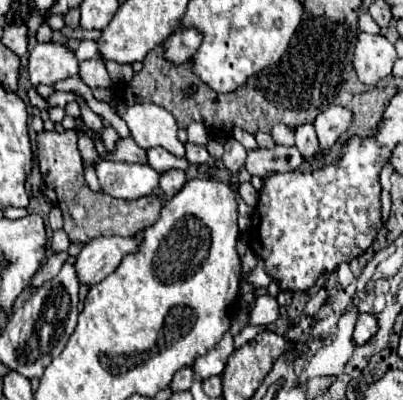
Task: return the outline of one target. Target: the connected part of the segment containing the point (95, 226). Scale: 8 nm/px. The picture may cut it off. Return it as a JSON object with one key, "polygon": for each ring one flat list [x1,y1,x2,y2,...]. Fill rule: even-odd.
{"polygon":[[75,131,39,133,37,135,37,163,39,163,39,171,45,177,45,183,49,183,53,191,57,193,57,205,63,211,63,219,65,219,63,229,67,231,71,243,87,243,101,235,129,237,129,235,143,231,151,223,155,223,159,217,159,209,163,205,163,199,159,197,141,197,141,199,125,201,125,199,113,199,111,195,105,195,105,193,93,193,87,187,83,179,83,161,77,149]]}

